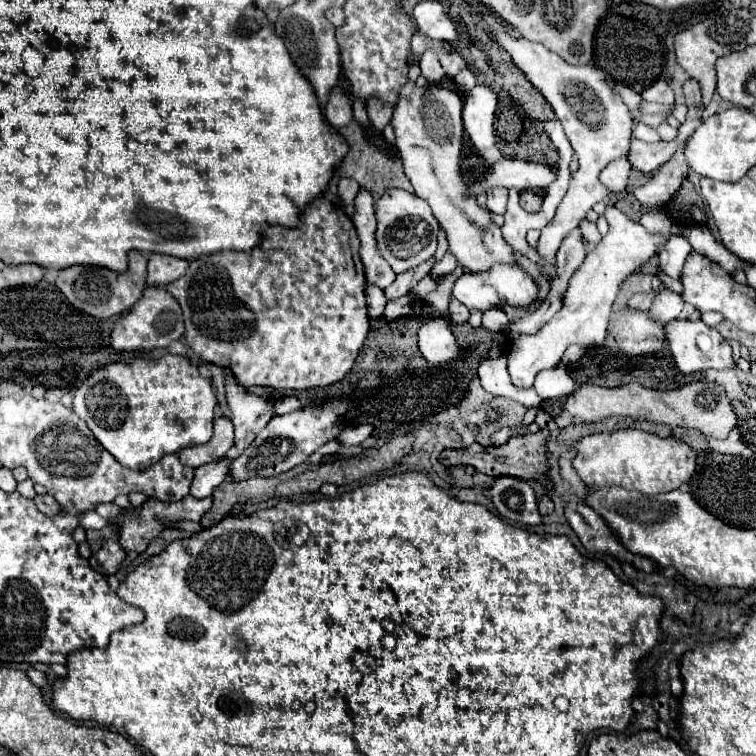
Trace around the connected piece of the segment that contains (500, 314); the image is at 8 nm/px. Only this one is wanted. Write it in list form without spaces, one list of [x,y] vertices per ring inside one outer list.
[[[492,309],[482,315],[482,327],[490,331],[504,331],[508,327],[508,317],[502,309]]]

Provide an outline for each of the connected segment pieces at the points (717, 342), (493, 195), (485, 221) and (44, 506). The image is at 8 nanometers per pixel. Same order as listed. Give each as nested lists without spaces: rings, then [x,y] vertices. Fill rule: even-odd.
[[[672,319],[666,323],[666,339],[668,347],[674,355],[674,361],[682,373],[696,373],[696,371],[706,371],[706,369],[730,369],[736,367],[736,361],[732,357],[730,345],[724,341],[724,337],[704,325],[702,321],[682,321],[682,319]]]
[[[488,189],[486,193],[488,193],[488,209],[492,213],[504,215],[508,203],[508,189]]]
[[[408,79],[400,89],[400,101],[394,107],[390,123],[396,133],[396,147],[404,173],[410,179],[416,195],[428,201],[434,217],[446,231],[450,253],[456,257],[458,265],[470,271],[488,271],[494,267],[494,263],[516,263],[510,245],[502,237],[500,225],[496,225],[490,211],[480,207],[470,195],[468,183],[460,171],[464,143],[462,97],[442,85],[418,87]]]
[[[36,495],[34,497],[34,503],[36,503],[36,507],[44,513],[44,515],[56,515],[58,511],[60,511],[60,505],[56,503],[56,499],[52,497],[52,495]]]

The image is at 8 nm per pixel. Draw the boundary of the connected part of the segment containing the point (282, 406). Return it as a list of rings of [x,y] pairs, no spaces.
[[[286,397],[282,401],[276,401],[276,415],[286,415],[296,409],[300,409],[300,401],[296,397]]]

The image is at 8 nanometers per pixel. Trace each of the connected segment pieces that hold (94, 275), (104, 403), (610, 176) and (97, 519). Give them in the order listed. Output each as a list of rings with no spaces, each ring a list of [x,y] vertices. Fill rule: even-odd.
[[[140,251],[130,253],[130,265],[126,273],[114,273],[104,267],[92,265],[74,265],[58,271],[56,287],[66,295],[66,299],[76,307],[86,311],[96,319],[110,319],[114,315],[126,313],[144,293],[146,287],[146,255]]]
[[[166,353],[160,359],[136,357],[128,363],[110,363],[92,373],[74,395],[74,413],[88,425],[88,429],[94,429],[92,433],[100,441],[100,445],[128,469],[146,469],[160,461],[166,453],[176,453],[184,447],[206,443],[212,437],[214,407],[216,395],[212,391],[210,379],[202,377],[198,365],[194,365],[188,357],[172,353]]]
[[[624,157],[624,159],[614,159],[612,163],[608,163],[608,167],[602,171],[600,179],[612,193],[624,193],[624,189],[628,185],[628,175],[630,175],[630,163]]]
[[[94,511],[84,513],[84,515],[82,515],[82,519],[80,519],[80,525],[82,525],[82,527],[86,527],[86,529],[102,529],[106,523],[108,523],[108,521],[106,521],[106,519],[102,519],[102,517],[100,517],[98,513],[94,513]]]

